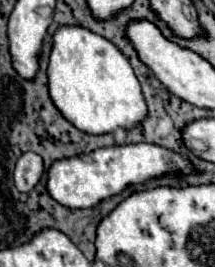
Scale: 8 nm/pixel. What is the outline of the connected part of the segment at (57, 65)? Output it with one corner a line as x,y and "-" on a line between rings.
61,25
53,33
51,55
49,55
49,65
47,65
47,79
49,79
49,95
51,95
53,105
71,125
81,129
83,133
105,135
105,133
113,133
119,127
129,131
147,119
147,103
145,103
141,85
139,85
127,57
109,39
105,39
81,25

